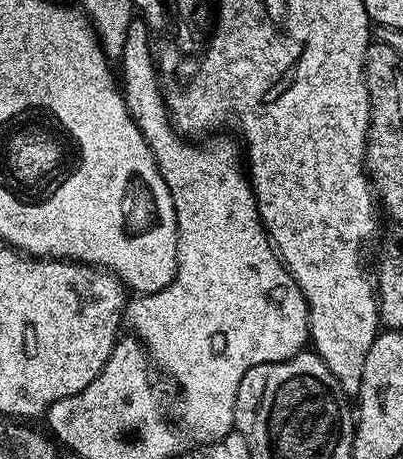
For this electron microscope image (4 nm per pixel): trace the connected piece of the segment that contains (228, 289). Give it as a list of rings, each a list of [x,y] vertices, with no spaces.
[[[135,19],[128,27],[120,64],[122,97],[156,159],[164,183],[168,183],[178,224],[178,266],[172,283],[155,293],[131,296],[126,302],[124,321],[134,328],[131,329],[133,336],[142,342],[151,362],[178,380],[182,388],[178,417],[184,433],[186,428],[188,436],[213,443],[235,432],[234,412],[240,379],[260,363],[283,361],[307,348],[310,312],[296,279],[283,265],[262,226],[239,146],[226,137],[218,137],[222,135],[211,136],[211,141],[203,145],[193,145],[195,142],[183,136],[170,121],[145,20]]]

